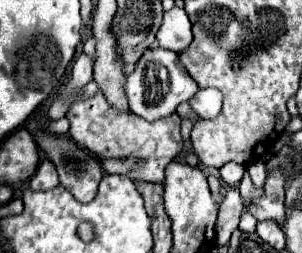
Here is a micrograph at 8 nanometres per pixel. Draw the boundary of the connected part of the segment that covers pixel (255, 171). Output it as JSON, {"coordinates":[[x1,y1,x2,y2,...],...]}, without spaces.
{"coordinates":[[255,162,251,168,247,168,251,180,255,180,255,186,263,186,265,184,265,178,267,178,267,172,265,172,265,164,263,162]]}

